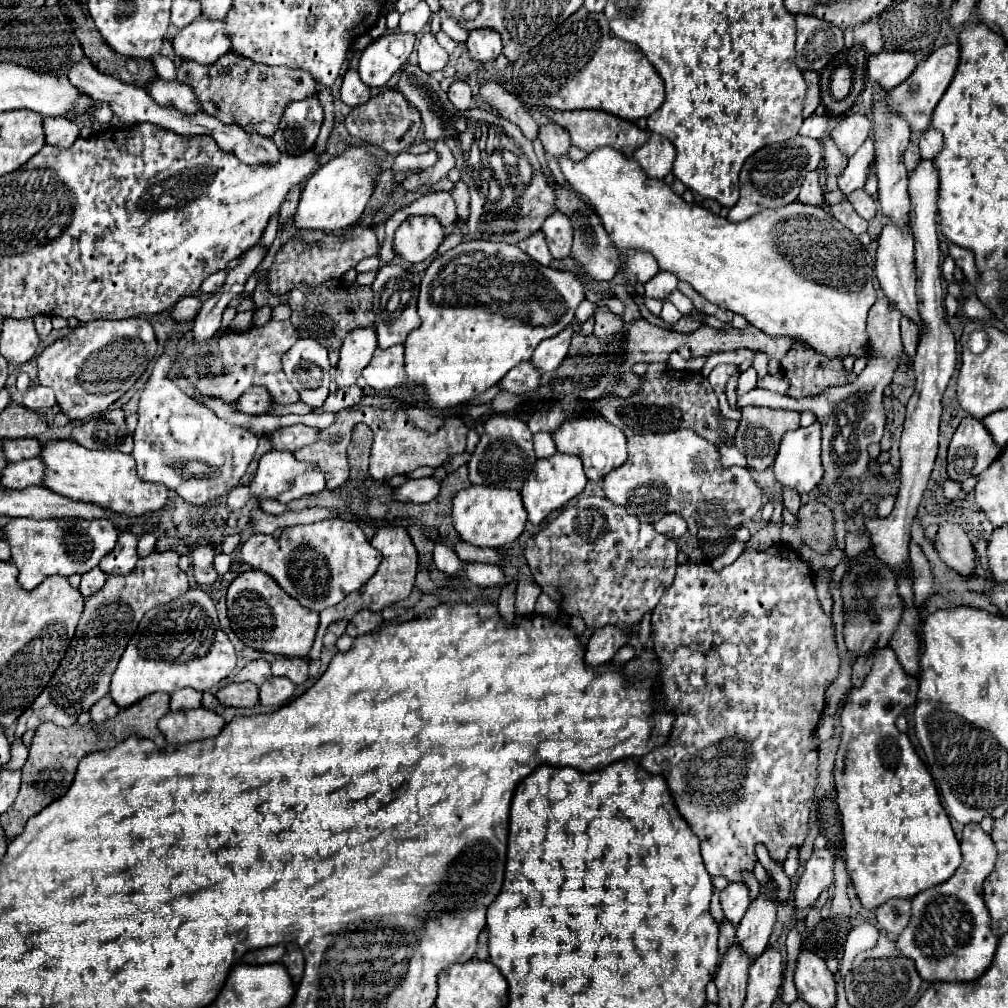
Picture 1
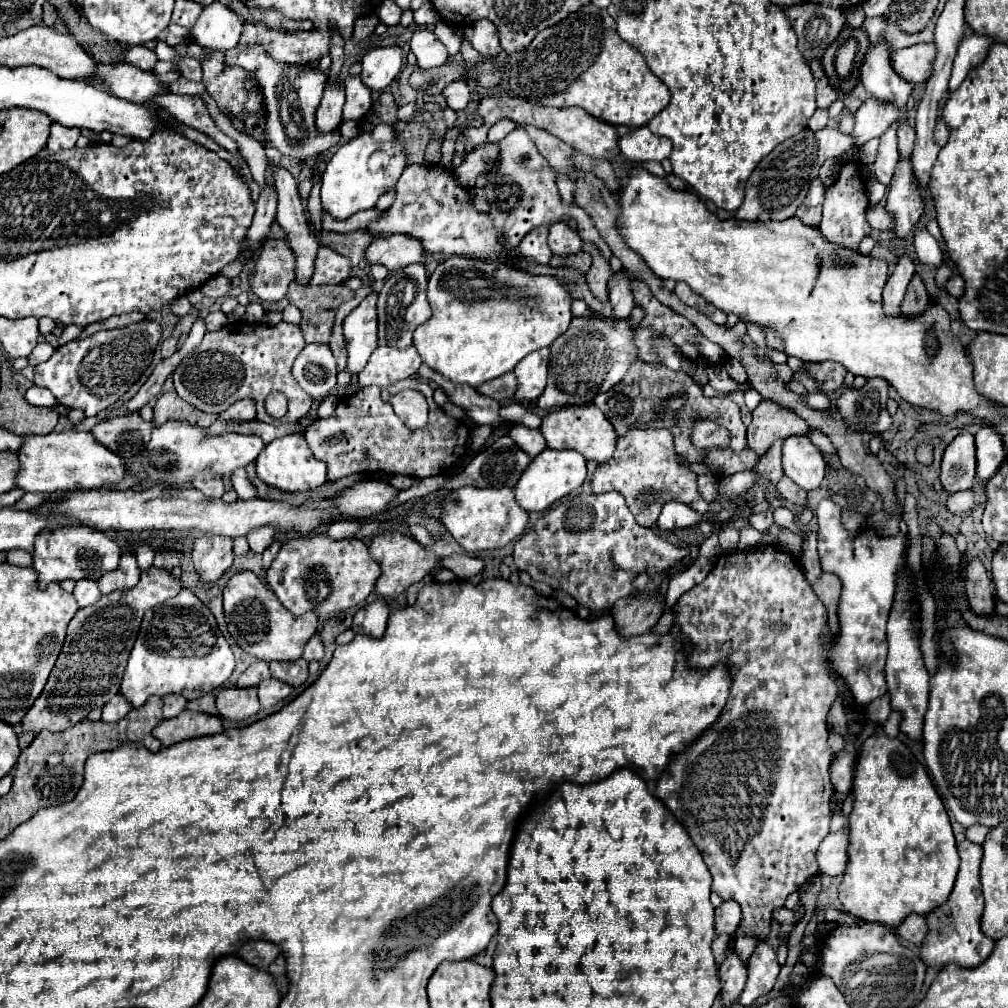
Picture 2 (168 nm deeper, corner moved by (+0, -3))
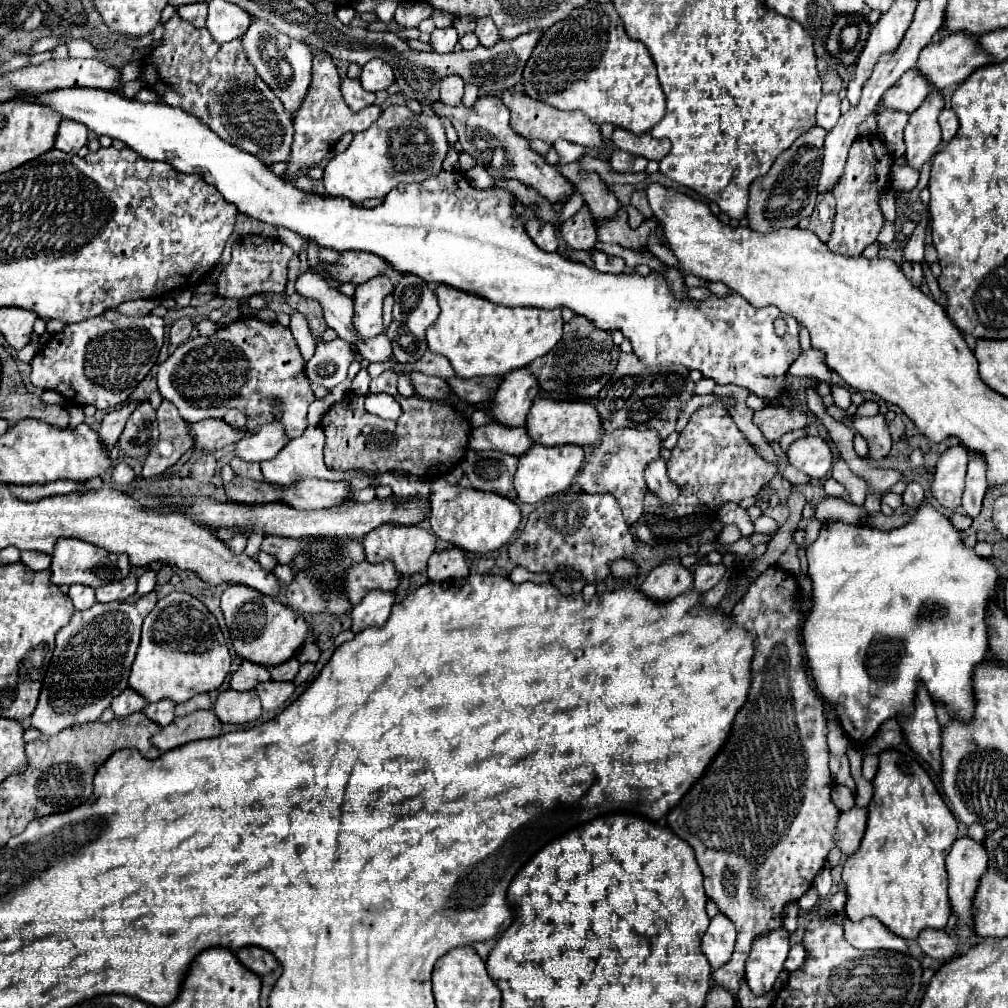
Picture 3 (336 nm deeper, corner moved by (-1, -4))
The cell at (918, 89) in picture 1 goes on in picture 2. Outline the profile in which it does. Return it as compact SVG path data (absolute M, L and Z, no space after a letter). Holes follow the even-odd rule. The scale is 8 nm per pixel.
M969 35L969 37L965 37L961 41L957 57L953 61L953 73L951 73L951 79L949 79L949 91L955 91L961 85L961 81L967 77L967 73L985 59L987 49L989 49L991 43L993 43L993 39L979 37L979 35Z

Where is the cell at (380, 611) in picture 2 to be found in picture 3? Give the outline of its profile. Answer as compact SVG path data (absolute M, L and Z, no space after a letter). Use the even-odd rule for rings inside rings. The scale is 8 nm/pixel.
M382 590L368 592L366 598L360 604L356 604L350 612L350 616L354 620L352 632L358 634L370 626L382 626L390 616L392 604L394 604L392 592L382 592Z

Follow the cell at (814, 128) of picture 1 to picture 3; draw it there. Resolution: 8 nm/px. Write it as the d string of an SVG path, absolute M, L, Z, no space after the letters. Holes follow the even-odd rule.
M838 94L822 96L816 112L818 126L822 126L824 130L832 130L838 118L840 118L840 96Z

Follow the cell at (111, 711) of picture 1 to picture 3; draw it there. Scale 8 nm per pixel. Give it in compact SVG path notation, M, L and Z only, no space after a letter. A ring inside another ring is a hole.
M126 688L120 696L116 696L112 700L112 710L114 710L116 718L124 718L128 714L140 712L140 710L144 710L144 706L146 706L144 698L140 698L140 694L136 694L132 688Z

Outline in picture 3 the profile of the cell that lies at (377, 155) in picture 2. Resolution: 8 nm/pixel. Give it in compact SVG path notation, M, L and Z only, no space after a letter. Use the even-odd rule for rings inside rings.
M390 106L384 108L382 116L364 132L354 134L346 152L332 156L328 166L324 168L324 186L328 196L344 196L354 204L360 204L366 198L384 198L392 188L400 182L424 182L424 178L436 176L442 170L442 162L450 152L450 144L446 140L444 124L438 116L416 114L408 106Z

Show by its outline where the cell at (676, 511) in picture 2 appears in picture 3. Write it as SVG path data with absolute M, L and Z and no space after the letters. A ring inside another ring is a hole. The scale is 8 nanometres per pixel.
M656 458L656 462L648 464L648 470L644 470L644 480L648 484L648 490L654 492L664 502L674 502L676 496L680 494L676 484L672 484L666 474L664 458Z

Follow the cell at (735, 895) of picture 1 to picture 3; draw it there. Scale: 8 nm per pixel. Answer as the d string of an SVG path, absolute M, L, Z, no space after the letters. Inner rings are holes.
M716 914L710 920L710 928L706 930L706 934L702 936L702 954L708 958L712 970L724 966L724 962L728 962L728 958L732 956L734 950L734 942L736 942L736 930L734 924L728 922L728 918L724 914Z

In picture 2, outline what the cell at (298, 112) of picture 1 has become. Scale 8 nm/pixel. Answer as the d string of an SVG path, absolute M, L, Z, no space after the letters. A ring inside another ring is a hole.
M249 47L243 51L229 49L225 53L225 61L231 65L249 69L251 73L257 75L257 79L265 87L263 91L267 95L267 123L265 123L265 133L261 139L263 147L275 147L283 155L291 157L293 161L303 163L331 149L339 141L337 133L319 133L319 129L315 129L315 113L319 107L319 101L323 99L325 81L327 81L325 73L297 71L295 67L289 67L289 63L279 63L271 59L259 47Z

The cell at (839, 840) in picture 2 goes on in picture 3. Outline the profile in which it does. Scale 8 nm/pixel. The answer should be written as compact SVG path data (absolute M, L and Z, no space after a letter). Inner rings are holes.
M850 808L848 812L844 812L840 816L838 822L838 830L836 830L836 846L846 854L854 854L862 842L864 830L866 830L866 820L868 820L868 812L866 808Z

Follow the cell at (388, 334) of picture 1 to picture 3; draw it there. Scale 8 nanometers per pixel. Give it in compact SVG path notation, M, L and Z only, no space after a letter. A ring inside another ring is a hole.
M412 274L404 276L402 282L394 290L394 312L392 312L392 316L394 318L392 318L390 328L386 328L386 334L388 334L390 342L392 342L394 358L400 364L418 362L424 356L424 352L428 350L428 344L426 344L426 328L440 316L436 294L418 276L412 276Z

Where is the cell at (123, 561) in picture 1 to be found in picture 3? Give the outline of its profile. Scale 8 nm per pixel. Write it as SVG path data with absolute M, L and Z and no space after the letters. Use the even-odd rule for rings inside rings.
M130 574L128 578L102 586L96 590L96 602L114 602L114 600L126 600L136 592L136 574Z

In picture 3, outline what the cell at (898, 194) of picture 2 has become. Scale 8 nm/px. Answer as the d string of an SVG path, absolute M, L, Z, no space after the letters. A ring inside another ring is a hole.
M932 90L922 106L912 112L908 126L904 130L904 140L906 140L906 160L908 166L920 170L924 162L928 162L934 154L936 148L940 146L940 124L938 116L944 108L944 96L940 90Z

